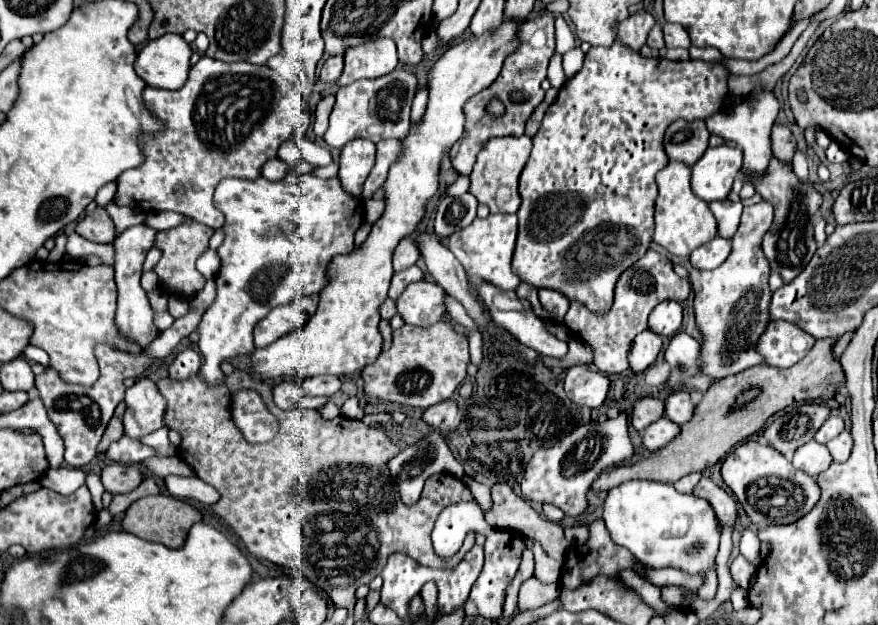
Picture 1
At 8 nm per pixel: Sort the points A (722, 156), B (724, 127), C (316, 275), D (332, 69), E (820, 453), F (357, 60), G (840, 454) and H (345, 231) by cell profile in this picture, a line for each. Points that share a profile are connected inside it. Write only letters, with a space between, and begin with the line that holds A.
A
B
C H
D
E
F
G

